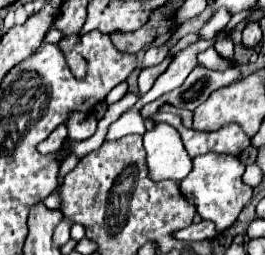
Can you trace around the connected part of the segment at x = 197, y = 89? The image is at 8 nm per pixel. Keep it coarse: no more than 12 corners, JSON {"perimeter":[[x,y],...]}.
{"perimeter":[[196,66],[184,84],[142,108],[148,118],[166,102],[196,110],[210,92],[240,80],[238,68]]}

